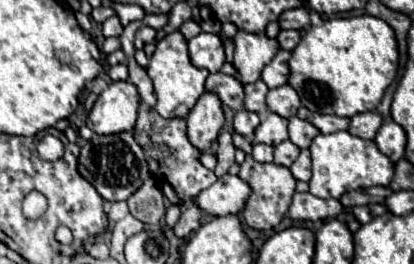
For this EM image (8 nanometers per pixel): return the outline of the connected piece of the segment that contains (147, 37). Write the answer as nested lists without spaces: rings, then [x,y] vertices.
[[[142,27],[142,29],[136,33],[136,41],[134,41],[136,49],[144,49],[146,43],[152,43],[152,41],[154,41],[154,35],[156,35],[154,29],[150,29],[150,27]]]

